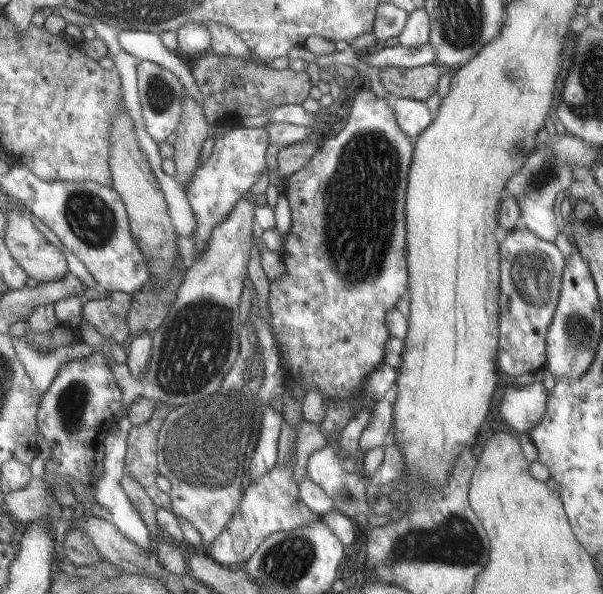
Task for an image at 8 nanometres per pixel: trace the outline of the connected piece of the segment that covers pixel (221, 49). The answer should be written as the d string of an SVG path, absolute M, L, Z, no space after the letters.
M216 21L204 22L211 36L210 51L216 55L226 55L250 61L250 49L246 41L229 26Z

